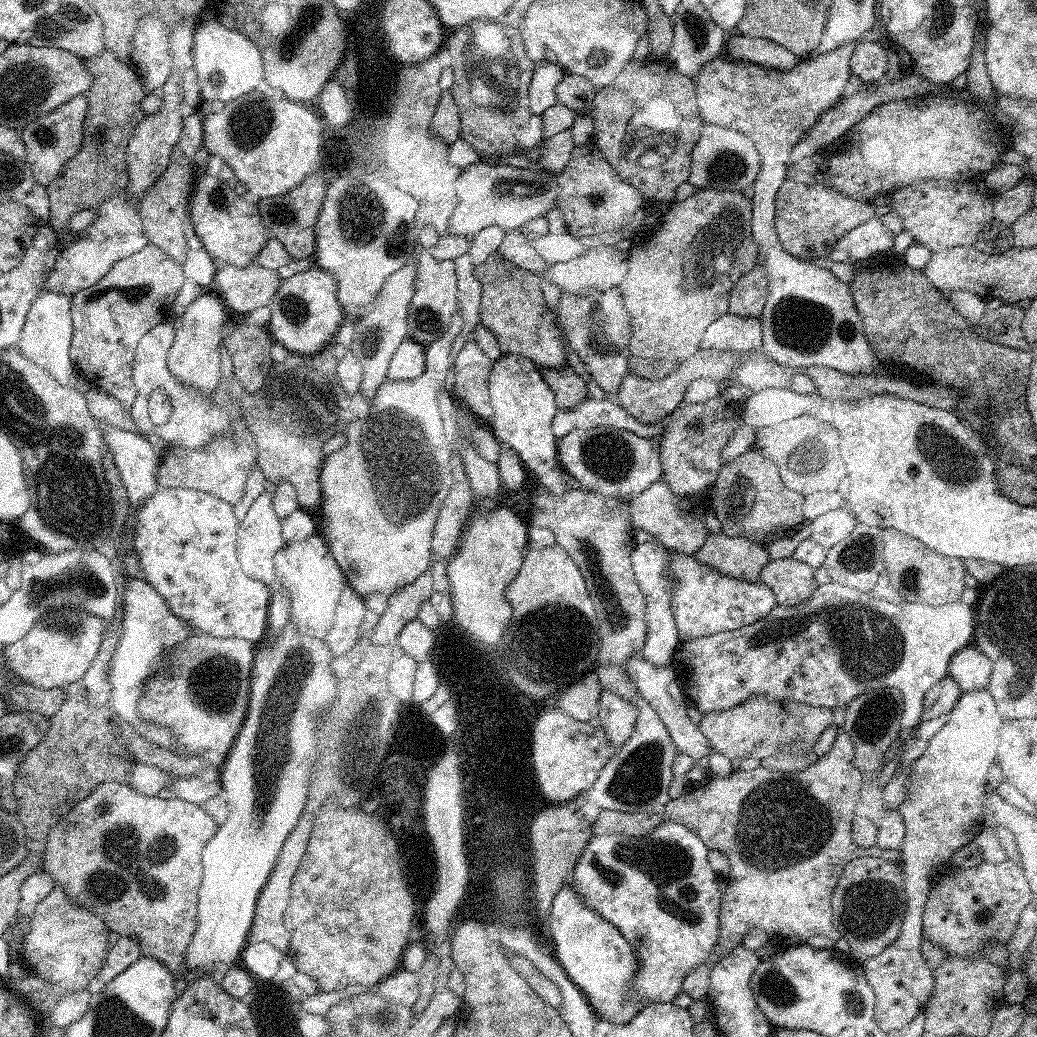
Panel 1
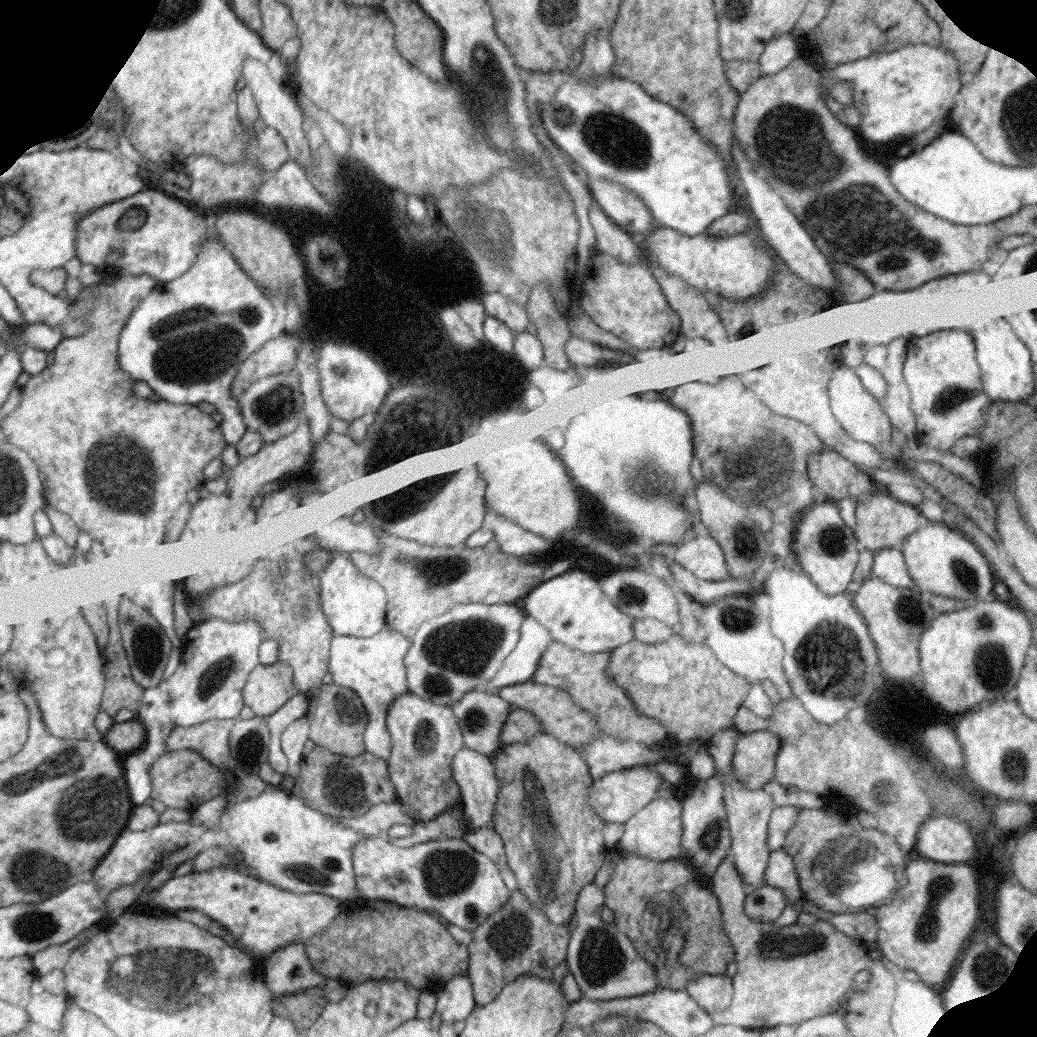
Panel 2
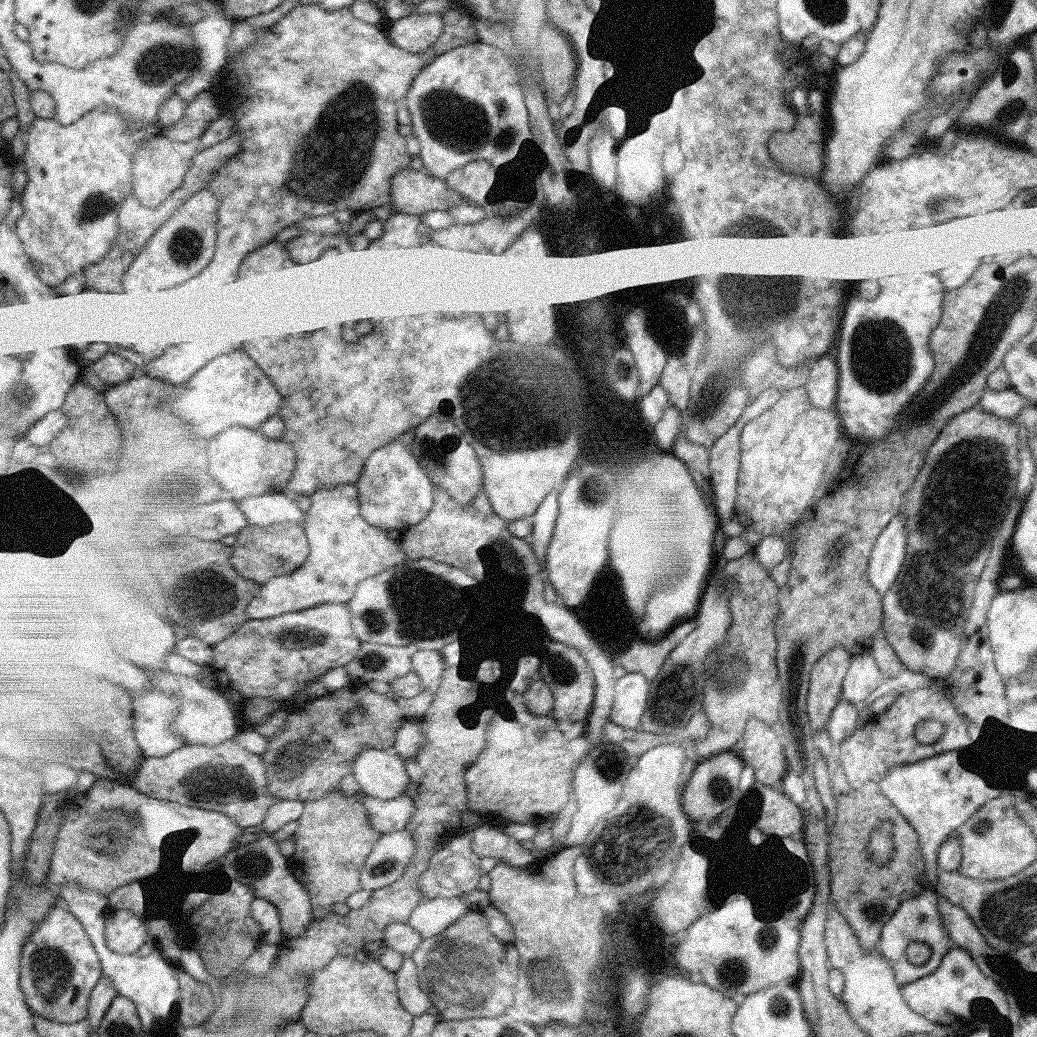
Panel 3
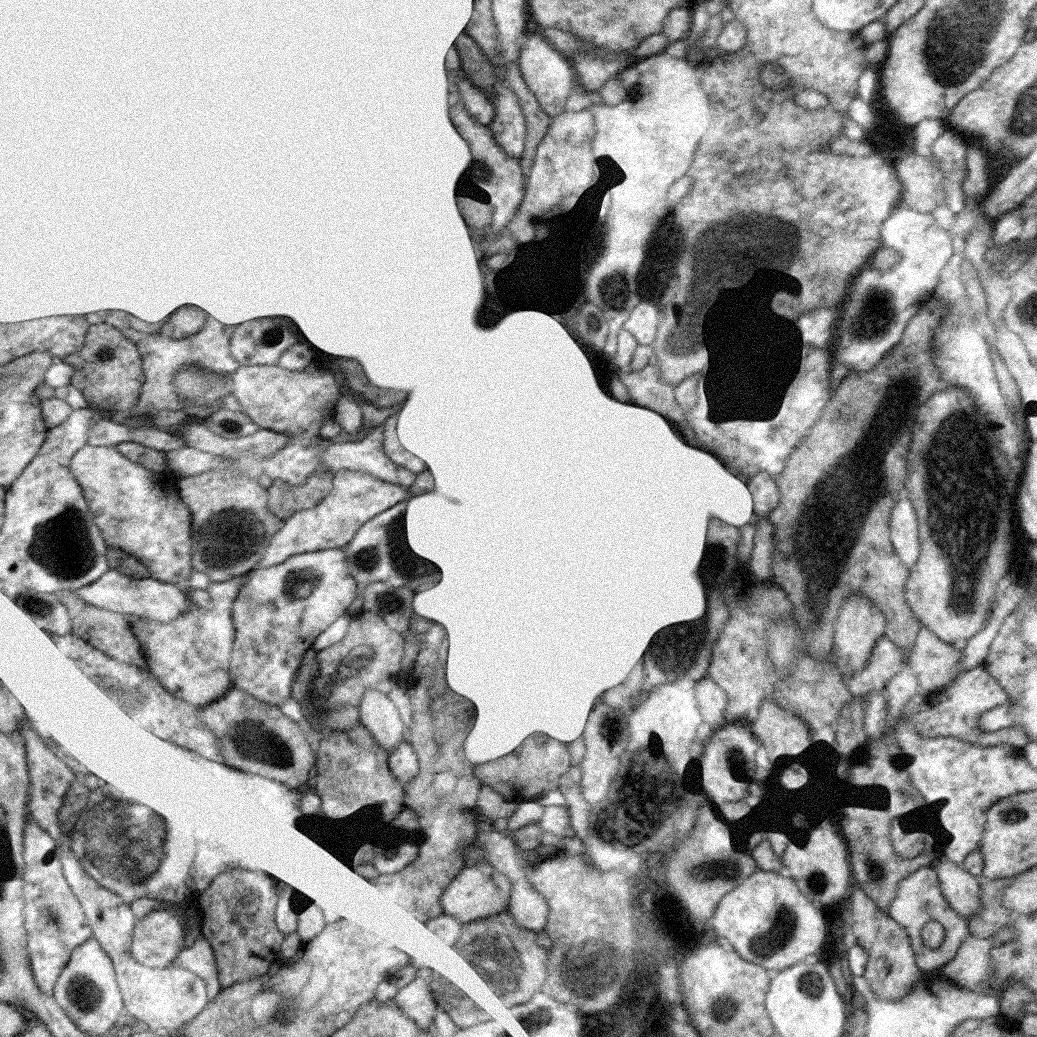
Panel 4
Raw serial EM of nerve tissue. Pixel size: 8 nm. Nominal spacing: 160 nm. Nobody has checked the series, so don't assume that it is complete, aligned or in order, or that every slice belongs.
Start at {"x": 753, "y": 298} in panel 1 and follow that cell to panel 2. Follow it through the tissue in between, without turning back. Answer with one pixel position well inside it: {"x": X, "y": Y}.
{"x": 490, "y": 842}

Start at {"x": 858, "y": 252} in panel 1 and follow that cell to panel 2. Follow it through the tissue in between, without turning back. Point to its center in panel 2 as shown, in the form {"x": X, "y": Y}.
{"x": 456, "y": 1000}

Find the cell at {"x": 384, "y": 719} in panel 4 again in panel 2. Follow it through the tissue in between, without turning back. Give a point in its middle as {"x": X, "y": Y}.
{"x": 619, "y": 796}

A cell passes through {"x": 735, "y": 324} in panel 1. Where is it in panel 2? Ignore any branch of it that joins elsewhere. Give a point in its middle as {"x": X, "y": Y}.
{"x": 474, "y": 771}

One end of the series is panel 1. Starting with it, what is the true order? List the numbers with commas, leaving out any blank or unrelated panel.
1, 2, 3, 4

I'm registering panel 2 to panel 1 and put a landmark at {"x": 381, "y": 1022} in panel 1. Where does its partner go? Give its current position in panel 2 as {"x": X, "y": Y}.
{"x": 278, "y": 24}

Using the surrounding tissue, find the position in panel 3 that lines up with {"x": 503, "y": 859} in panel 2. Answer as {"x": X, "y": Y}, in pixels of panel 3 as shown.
{"x": 257, "y": 738}

